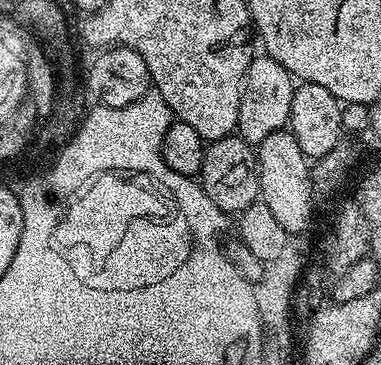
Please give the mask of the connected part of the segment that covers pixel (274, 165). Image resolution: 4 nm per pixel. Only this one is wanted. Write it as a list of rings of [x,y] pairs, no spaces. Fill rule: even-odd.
[[[291,130],[274,132],[262,139],[256,148],[260,171],[260,200],[270,208],[274,217],[288,234],[300,234],[312,216],[312,170],[309,157],[294,138]]]

